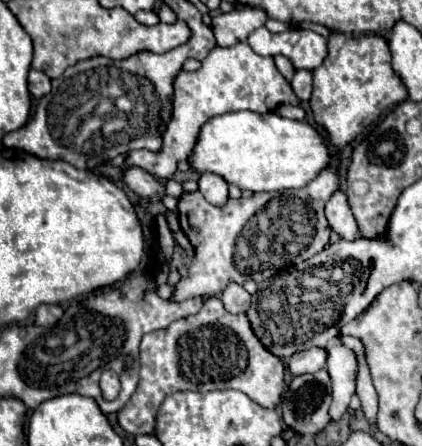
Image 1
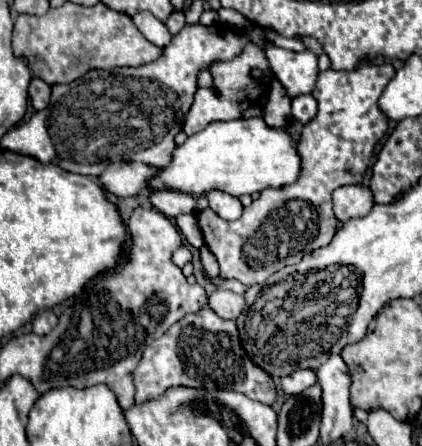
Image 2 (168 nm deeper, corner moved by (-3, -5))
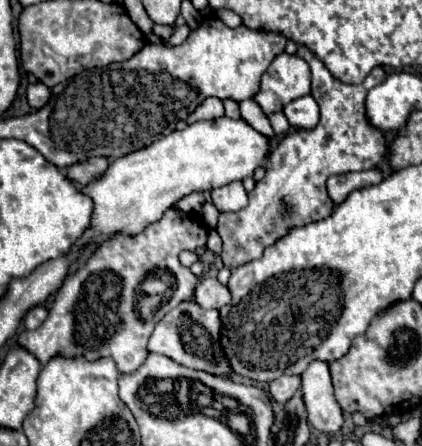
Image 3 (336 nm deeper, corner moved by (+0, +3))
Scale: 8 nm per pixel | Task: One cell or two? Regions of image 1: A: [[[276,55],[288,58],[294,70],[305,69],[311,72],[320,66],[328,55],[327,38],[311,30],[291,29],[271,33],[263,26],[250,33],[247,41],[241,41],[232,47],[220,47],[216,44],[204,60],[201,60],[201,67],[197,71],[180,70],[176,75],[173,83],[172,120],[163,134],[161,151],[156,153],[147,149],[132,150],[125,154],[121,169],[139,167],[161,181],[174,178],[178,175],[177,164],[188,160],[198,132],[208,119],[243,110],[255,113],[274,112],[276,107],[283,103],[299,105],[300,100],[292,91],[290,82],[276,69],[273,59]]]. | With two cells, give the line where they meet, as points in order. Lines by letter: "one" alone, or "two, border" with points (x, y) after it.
A: two, border (247, 41), (259, 54), (272, 56)

